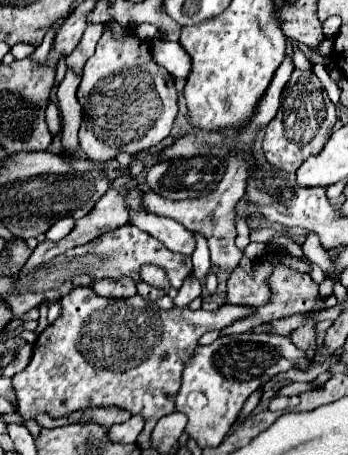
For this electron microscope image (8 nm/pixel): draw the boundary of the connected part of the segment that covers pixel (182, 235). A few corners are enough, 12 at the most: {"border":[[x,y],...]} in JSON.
{"border":[[124,175],[112,187],[128,187],[132,223],[170,251],[192,255],[196,237],[168,217],[140,207],[138,183]]}

